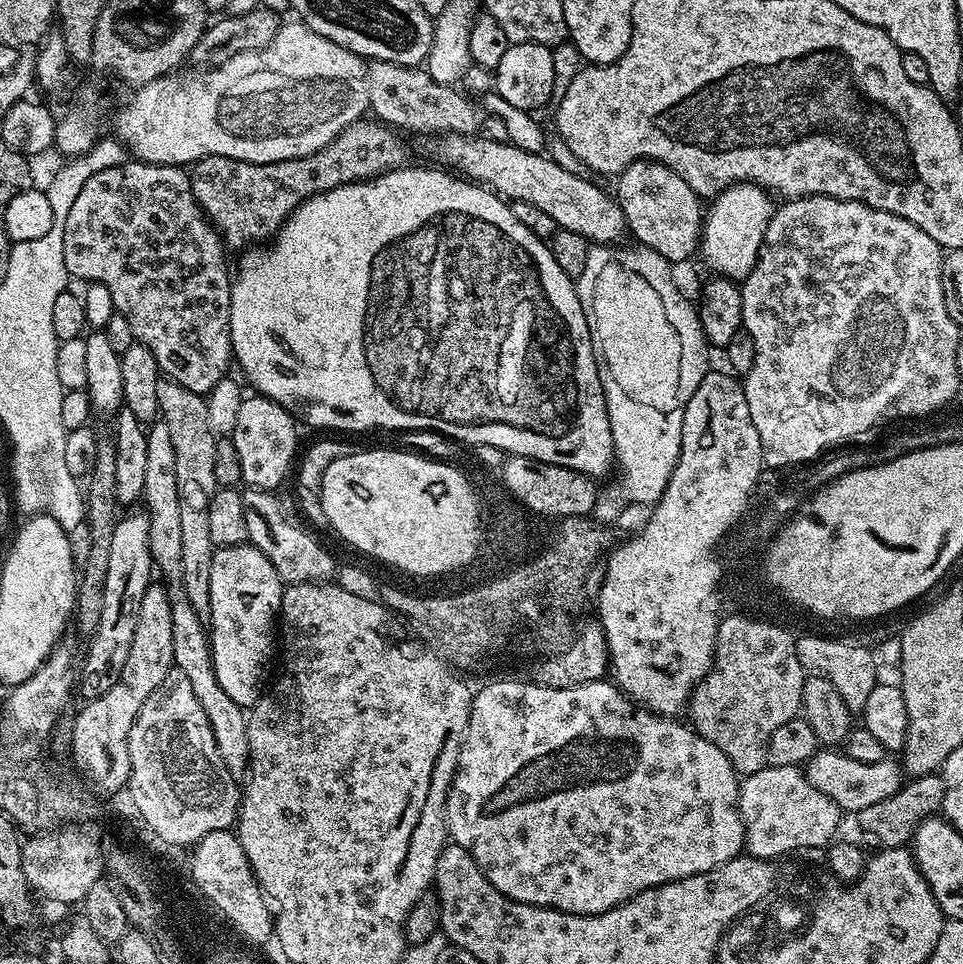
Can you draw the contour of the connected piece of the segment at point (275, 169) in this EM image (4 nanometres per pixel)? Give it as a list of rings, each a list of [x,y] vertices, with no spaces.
[[[375,119],[356,120],[331,144],[309,156],[255,164],[225,156],[204,156],[191,165],[192,189],[200,209],[211,220],[229,249],[247,249],[275,237],[304,200],[343,184],[372,180],[393,168],[405,167],[408,148],[389,125]]]

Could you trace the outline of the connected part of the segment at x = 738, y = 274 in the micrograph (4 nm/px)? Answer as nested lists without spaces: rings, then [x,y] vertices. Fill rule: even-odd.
[[[733,184],[707,205],[702,216],[699,255],[717,276],[743,282],[754,270],[766,230],[772,221],[773,197],[757,184]]]

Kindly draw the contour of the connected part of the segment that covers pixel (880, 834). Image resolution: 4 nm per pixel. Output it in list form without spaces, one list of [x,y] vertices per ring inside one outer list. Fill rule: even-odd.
[[[943,775],[918,776],[901,784],[900,789],[882,802],[866,806],[866,810],[855,813],[856,828],[860,831],[859,843],[868,850],[902,848],[911,845],[912,836],[923,820],[935,817],[943,809],[946,786]]]

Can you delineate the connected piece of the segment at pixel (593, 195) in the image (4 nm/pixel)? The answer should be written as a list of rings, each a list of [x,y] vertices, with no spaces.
[[[445,132],[433,135],[429,140],[432,141],[429,142],[428,148],[432,151],[433,158],[437,160],[433,160],[437,165],[447,166],[459,173],[461,177],[481,186],[487,186],[505,201],[517,200],[518,202],[530,202],[530,206],[538,206],[538,210],[542,210],[545,214],[550,214],[550,218],[554,218],[557,228],[574,230],[574,234],[582,234],[582,238],[586,238],[593,245],[606,244],[612,246],[617,243],[615,240],[620,240],[623,236],[626,236],[624,215],[615,195],[608,193],[607,196],[602,189],[591,184],[584,177],[584,174],[571,172],[562,166],[558,166],[558,162],[554,162],[551,155],[527,152],[513,144],[503,144],[497,140],[487,139],[480,134],[459,136]]]

